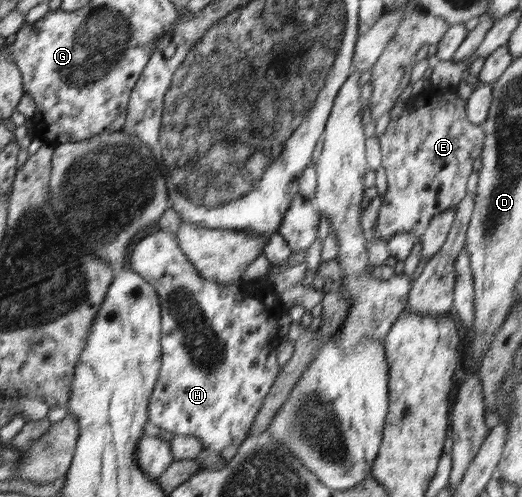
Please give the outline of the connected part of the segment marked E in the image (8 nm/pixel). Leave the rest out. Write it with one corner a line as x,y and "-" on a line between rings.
426,91
410,99
400,116
389,121
379,138
387,192
382,196
373,235
386,243
396,233
410,231
420,239
435,215
457,207
467,194
466,183
473,170
472,163
481,155
484,130
467,118
467,101
456,99
436,107
434,101
428,103
426,99

